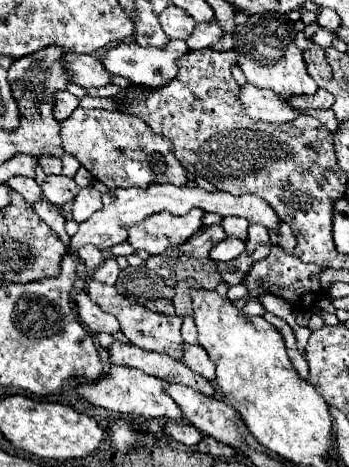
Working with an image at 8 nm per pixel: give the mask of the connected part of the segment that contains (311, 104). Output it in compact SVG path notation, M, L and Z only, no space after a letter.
M317 89L315 95L301 95L301 97L293 97L289 101L291 107L295 109L329 109L333 103L331 93L327 89Z

